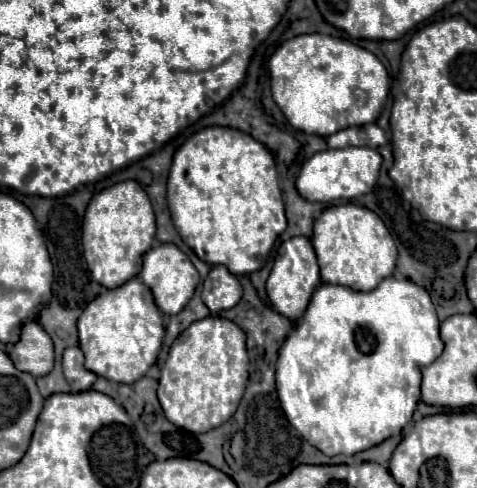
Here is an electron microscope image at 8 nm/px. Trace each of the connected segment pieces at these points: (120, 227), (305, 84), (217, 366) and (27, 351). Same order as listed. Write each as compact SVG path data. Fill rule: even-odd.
M135 180L117 182L95 194L83 216L83 256L87 268L101 286L117 288L135 278L143 264L143 254L155 238L155 214L145 190Z
M317 32L299 34L295 38L283 42L271 54L271 58L267 62L267 70L271 76L273 100L281 108L281 112L285 114L289 124L307 134L317 134L317 136L325 136L325 138L335 134L337 130L343 130L349 126L363 126L363 124L375 122L387 100L387 94L389 94L389 76L387 76L385 66L377 60L377 56L345 38L337 38L337 36L329 36L329 34L317 34ZM355 88L361 88L369 94L363 108L355 106L355 102L353 102Z
M219 316L193 322L173 342L161 368L157 396L169 422L189 432L207 432L227 422L247 388L247 350L243 330Z
M37 320L23 324L21 338L9 348L9 356L19 370L29 372L35 378L53 370L53 342Z

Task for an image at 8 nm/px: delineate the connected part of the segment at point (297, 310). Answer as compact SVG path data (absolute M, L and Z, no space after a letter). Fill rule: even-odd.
M295 236L295 238L289 238L287 242L282 242L281 246L277 248L275 264L267 278L267 296L273 304L273 308L277 312L281 312L283 316L287 316L289 320L297 320L301 316L301 312L307 308L309 298L319 284L321 284L319 264L317 264L317 256L315 256L315 250L313 250L309 238Z

